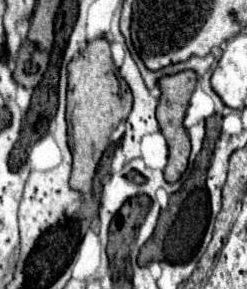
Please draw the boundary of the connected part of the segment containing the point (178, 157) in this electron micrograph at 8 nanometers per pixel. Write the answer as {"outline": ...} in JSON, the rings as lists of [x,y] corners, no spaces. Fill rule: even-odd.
{"outline":[[[192,69],[188,71],[180,71],[180,73],[174,73],[174,75],[168,75],[168,77],[162,77],[158,81],[160,89],[162,89],[162,95],[160,95],[160,101],[158,101],[158,111],[156,111],[156,119],[160,123],[160,131],[162,135],[166,137],[168,141],[168,147],[170,147],[170,155],[168,155],[168,165],[164,169],[164,175],[170,183],[178,181],[182,177],[182,173],[186,171],[188,167],[188,155],[190,155],[190,139],[188,139],[188,133],[184,129],[184,115],[186,115],[186,109],[188,109],[188,103],[190,103],[190,97],[194,93],[194,87],[196,87],[196,73]]]}

